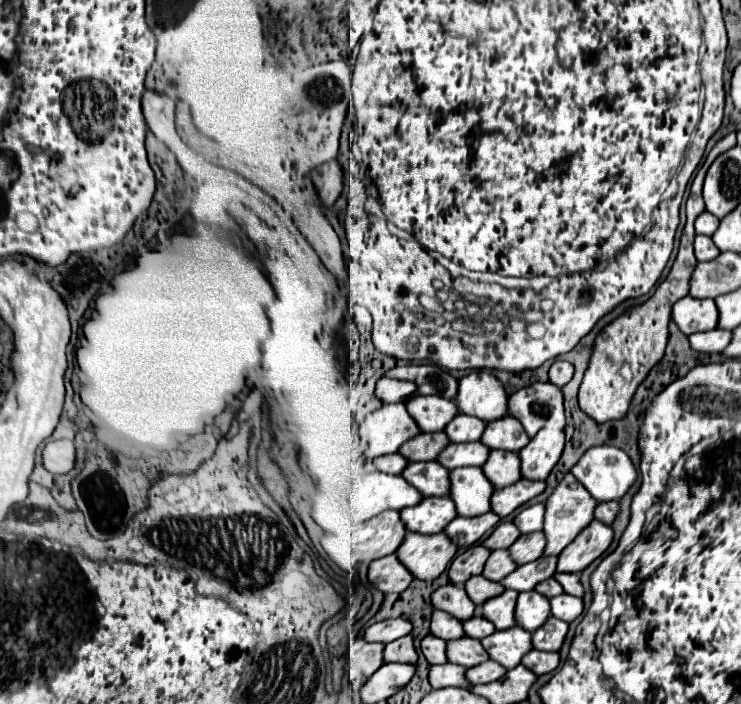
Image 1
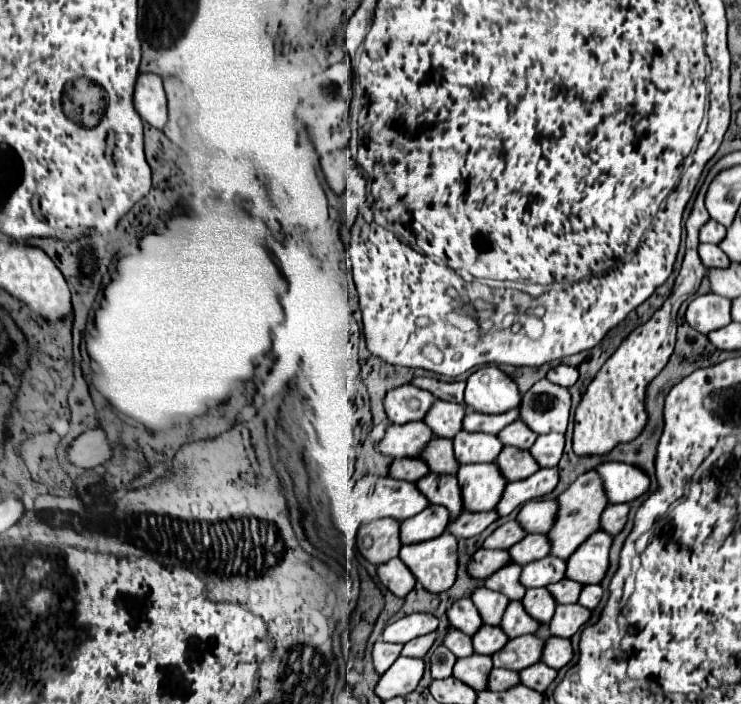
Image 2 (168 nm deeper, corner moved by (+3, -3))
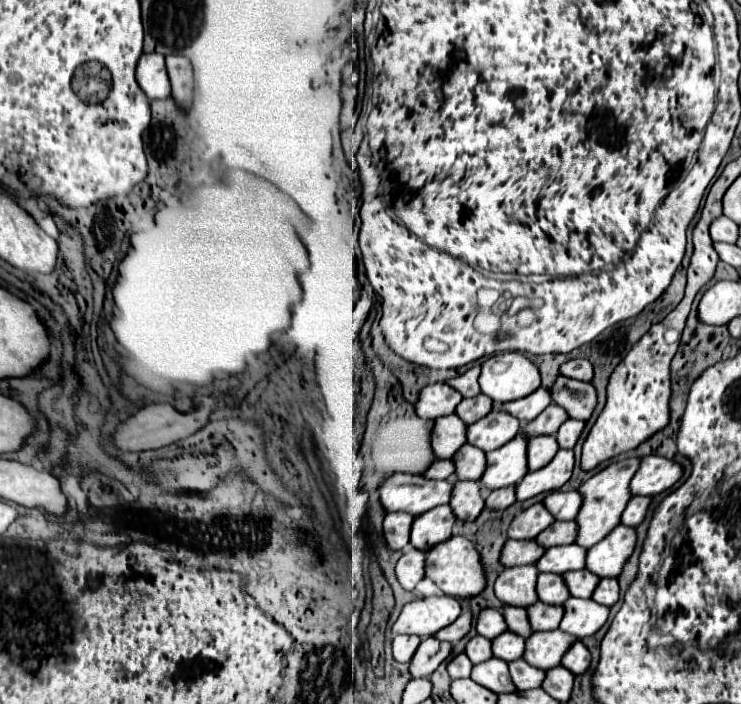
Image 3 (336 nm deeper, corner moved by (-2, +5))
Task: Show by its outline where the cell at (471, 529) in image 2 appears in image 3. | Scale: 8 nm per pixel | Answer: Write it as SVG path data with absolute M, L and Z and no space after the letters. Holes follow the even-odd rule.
M512 484L512 488L498 488L490 492L490 496L486 498L486 508L508 508L510 504L514 504L516 502L514 486L516 484Z

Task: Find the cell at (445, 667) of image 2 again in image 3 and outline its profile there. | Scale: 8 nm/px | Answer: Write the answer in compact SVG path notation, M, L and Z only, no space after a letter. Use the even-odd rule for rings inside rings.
M466 654L454 656L452 662L448 664L448 672L452 678L470 678L470 668L472 668L472 662L468 660Z

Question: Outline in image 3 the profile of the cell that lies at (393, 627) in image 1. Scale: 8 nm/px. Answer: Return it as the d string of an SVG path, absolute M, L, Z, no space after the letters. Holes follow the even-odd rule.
M430 596L406 604L392 626L394 634L416 634L422 640L434 636L460 616L462 608L454 596Z

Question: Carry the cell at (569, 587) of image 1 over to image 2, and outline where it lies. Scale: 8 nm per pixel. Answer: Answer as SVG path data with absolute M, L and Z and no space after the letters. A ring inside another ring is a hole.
M591 584L583 586L581 588L581 596L579 596L579 604L585 606L585 608L589 608L589 610L593 610L599 604L601 596L603 596L601 586L591 586Z

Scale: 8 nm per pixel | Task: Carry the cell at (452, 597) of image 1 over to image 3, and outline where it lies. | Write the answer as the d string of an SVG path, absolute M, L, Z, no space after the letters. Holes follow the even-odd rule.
M486 608L486 610L480 612L476 630L478 630L480 636L484 636L484 638L488 638L488 640L494 640L494 636L500 636L502 632L506 632L508 626L506 626L506 622L504 622L504 616L502 616L498 610Z

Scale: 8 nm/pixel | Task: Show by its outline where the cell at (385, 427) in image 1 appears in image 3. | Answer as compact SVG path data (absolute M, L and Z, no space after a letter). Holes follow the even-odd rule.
M442 416L436 420L432 430L432 448L438 458L454 458L458 448L466 444L466 424L456 416Z

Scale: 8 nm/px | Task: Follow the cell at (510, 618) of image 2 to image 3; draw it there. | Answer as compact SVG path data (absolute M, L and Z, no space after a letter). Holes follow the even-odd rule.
M536 602L528 608L528 618L536 632L556 630L562 616L564 616L564 606L550 606L550 604Z

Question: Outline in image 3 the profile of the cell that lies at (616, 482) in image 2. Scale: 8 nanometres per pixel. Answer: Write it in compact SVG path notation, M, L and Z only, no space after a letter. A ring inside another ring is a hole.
M646 456L640 464L640 470L632 478L630 490L632 494L642 494L642 496L656 496L664 490L670 490L680 478L684 470L678 462L664 458L664 456Z

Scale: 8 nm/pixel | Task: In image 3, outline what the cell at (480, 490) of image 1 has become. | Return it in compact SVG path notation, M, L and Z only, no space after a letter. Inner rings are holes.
M520 432L520 436L516 436L502 448L486 454L488 470L482 476L482 484L488 490L516 484L518 480L522 480L522 476L526 476L526 440L528 438L524 436L524 432Z

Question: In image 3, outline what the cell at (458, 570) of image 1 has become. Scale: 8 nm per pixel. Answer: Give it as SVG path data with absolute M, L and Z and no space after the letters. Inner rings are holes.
M534 538L532 540L508 540L502 550L500 562L504 566L522 566L536 564L544 556L546 548L542 548Z

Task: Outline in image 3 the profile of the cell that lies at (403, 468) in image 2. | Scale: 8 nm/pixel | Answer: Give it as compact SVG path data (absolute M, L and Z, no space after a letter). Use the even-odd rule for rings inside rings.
M436 460L426 472L424 476L430 480L448 480L452 474L456 472L454 462L452 460Z

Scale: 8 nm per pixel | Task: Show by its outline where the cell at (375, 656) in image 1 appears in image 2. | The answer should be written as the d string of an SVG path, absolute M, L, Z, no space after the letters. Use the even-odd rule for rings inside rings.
M377 640L371 650L371 660L373 660L375 672L383 674L385 668L389 668L399 658L401 648L403 648L403 644L387 644L383 640Z

